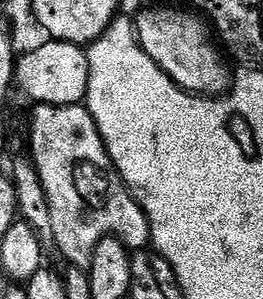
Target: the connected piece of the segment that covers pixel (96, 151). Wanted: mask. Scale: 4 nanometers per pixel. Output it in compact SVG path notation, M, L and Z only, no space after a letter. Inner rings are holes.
M37 105L35 109L32 114L32 131L28 134L28 142L32 145L30 159L40 174L42 188L48 197L50 214L53 216L56 250L64 253L68 266L76 266L79 270L88 272L96 245L109 237L108 226L112 226L112 222L136 222L136 218L132 218L132 214L136 214L132 205L137 201L116 170L87 105Z

